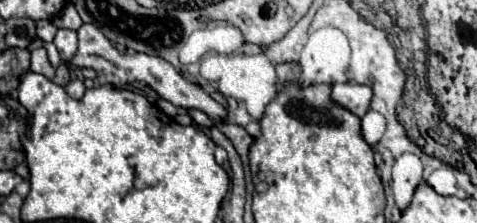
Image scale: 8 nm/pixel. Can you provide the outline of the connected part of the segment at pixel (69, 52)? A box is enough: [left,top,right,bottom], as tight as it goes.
[53,29,77,61]

